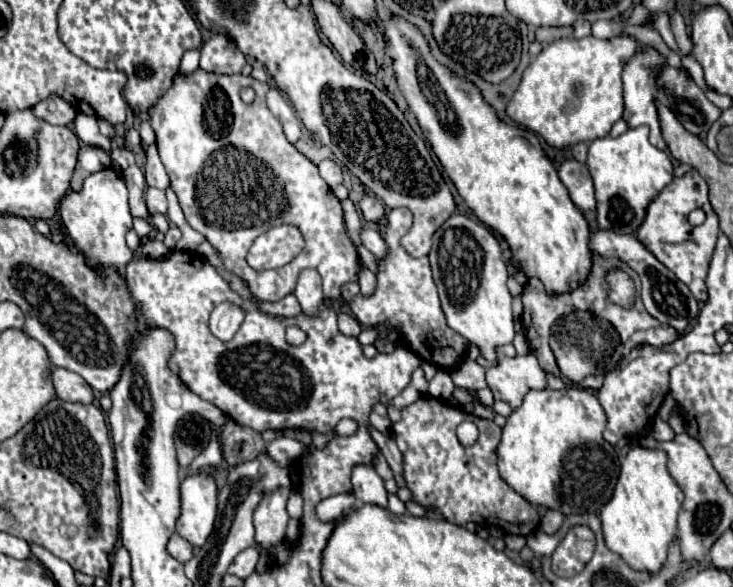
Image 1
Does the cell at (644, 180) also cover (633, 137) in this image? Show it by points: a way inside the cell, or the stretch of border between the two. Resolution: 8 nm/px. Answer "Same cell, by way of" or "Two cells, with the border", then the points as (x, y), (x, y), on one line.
Same cell, by way of (640, 175)

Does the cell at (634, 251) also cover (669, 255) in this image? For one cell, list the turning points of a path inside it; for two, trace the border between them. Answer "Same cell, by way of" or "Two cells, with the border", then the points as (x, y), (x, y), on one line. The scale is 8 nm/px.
Two cells, with the border (637, 235), (638, 240), (666, 268), (672, 270), (678, 277), (678, 280), (681, 280), (688, 286), (692, 296), (701, 305)

